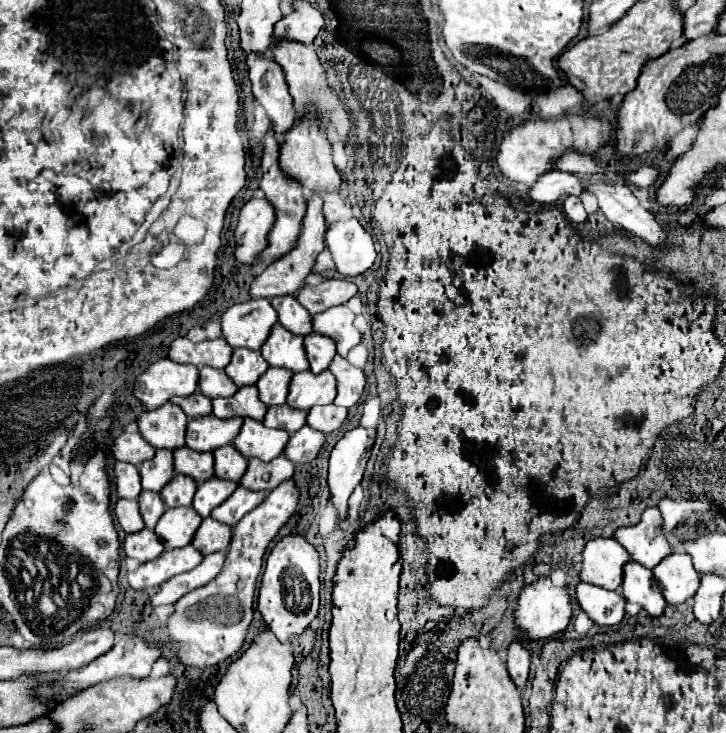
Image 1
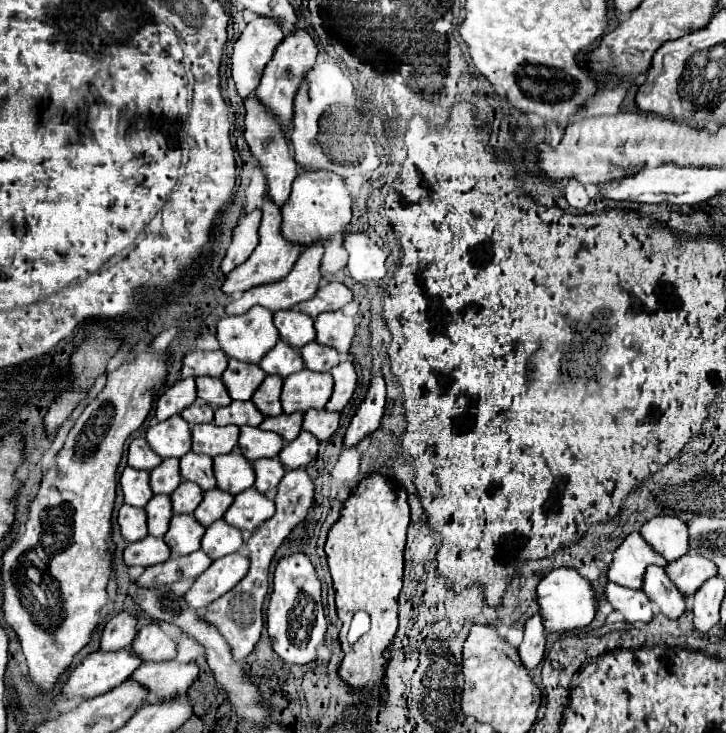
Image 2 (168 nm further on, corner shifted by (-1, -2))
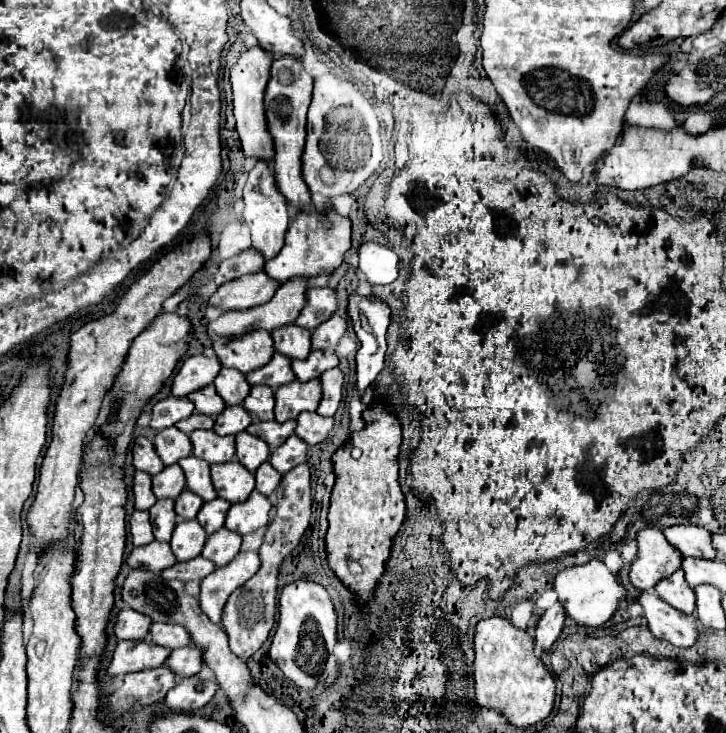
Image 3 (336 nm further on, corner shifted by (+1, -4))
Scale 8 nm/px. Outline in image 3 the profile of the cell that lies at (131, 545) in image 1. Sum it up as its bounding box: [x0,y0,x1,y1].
[127,541,177,573]

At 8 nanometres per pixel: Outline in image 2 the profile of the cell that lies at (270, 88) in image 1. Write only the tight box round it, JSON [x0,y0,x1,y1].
[243,97,297,207]

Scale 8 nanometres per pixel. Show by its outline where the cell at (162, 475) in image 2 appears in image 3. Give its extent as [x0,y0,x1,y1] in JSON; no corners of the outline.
[153,465,185,499]

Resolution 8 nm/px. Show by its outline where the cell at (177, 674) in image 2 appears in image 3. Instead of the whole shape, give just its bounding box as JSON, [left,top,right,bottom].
[165,647,203,677]

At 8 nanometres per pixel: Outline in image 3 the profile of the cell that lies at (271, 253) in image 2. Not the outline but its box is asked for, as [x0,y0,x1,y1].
[209,269,279,311]

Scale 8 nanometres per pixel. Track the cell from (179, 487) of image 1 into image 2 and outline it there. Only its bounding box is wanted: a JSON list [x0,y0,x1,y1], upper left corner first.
[171,481,203,515]

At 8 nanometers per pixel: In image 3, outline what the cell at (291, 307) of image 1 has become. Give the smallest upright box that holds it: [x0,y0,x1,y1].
[271,323,311,359]

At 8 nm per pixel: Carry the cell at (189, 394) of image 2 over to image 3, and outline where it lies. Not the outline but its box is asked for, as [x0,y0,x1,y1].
[151,397,193,431]

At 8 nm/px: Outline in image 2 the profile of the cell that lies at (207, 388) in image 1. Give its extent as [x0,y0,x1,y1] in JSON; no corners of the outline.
[195,379,231,409]

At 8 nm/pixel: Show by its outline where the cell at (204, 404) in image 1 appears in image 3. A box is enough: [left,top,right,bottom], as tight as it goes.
[175,413,215,435]

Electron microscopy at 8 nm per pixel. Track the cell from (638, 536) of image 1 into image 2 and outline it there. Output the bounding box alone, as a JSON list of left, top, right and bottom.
[641,515,689,563]

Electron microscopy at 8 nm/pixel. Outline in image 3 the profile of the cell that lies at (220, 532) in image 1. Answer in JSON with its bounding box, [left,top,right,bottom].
[201,527,241,565]

